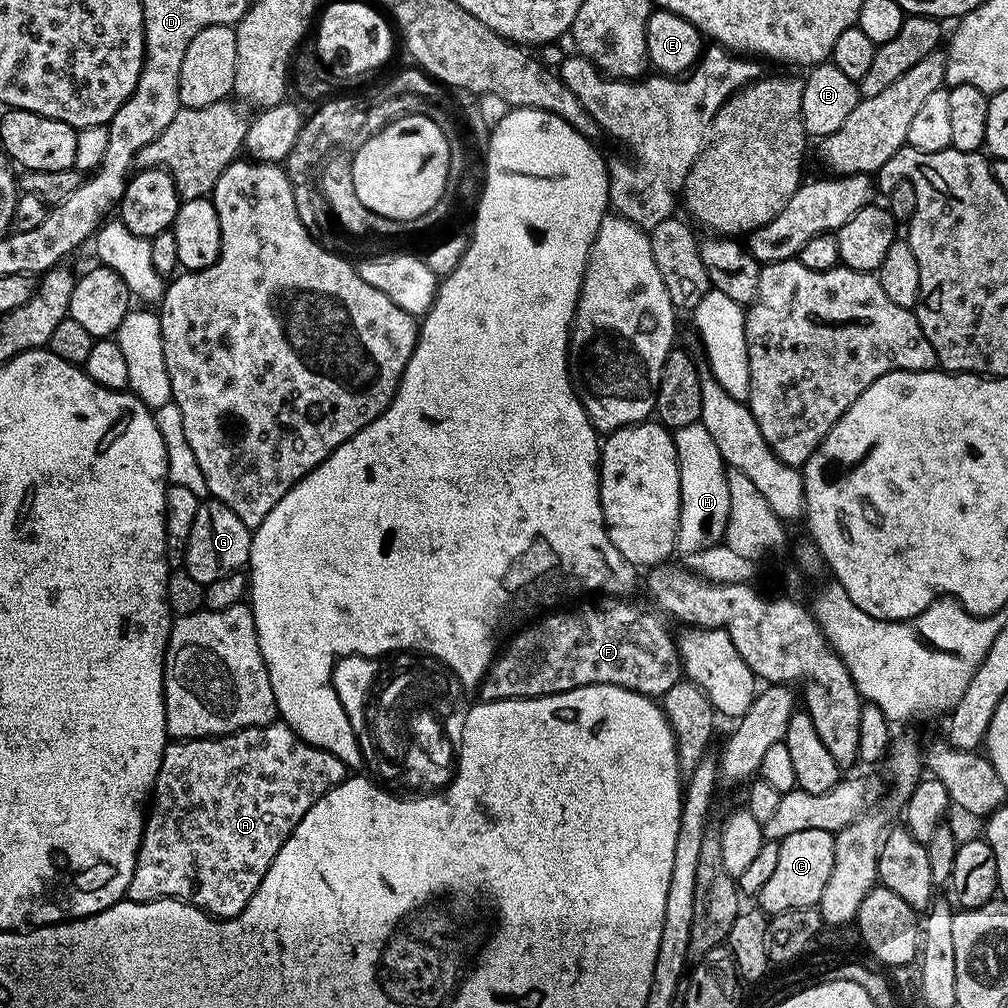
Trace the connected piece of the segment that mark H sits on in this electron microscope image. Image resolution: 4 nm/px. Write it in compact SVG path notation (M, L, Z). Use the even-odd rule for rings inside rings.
M698 423L677 428L674 439L676 461L680 467L680 528L676 532L676 543L681 553L689 554L723 541L726 522L730 518L729 469L706 426Z

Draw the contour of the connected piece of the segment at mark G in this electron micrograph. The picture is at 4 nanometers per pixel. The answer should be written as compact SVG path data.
M211 498L201 499L190 538L186 542L183 571L188 572L194 582L203 585L215 582L217 578L226 578L226 574L231 572L241 571L250 558L252 533L253 529L247 528L230 506Z

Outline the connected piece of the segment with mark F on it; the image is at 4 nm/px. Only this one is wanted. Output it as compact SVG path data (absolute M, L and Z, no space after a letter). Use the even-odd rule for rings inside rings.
M592 598L589 600L592 600L589 604L580 604L577 608L565 607L563 610L549 611L535 622L521 627L499 649L496 659L492 661L487 674L480 681L479 699L484 702L533 700L539 696L562 694L591 684L622 686L643 696L664 697L666 690L670 690L670 686L674 686L682 678L680 649L674 636L668 633L667 626L654 613L631 604L631 599Z

